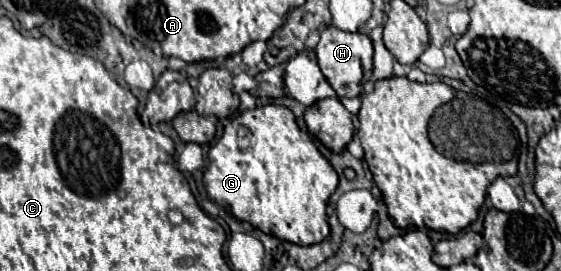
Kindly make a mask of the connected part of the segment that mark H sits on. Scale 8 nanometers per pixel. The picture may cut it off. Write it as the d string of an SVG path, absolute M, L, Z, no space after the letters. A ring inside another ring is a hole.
M326 27L320 33L318 45L316 45L316 57L318 65L326 77L326 81L332 85L336 95L342 97L356 97L362 93L362 81L370 77L373 67L374 50L372 41L368 35L362 33L346 33L336 27Z

